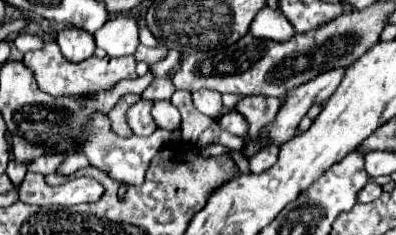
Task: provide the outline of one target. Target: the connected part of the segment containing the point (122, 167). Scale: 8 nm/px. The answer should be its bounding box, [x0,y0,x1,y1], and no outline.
[79,113,171,197]

